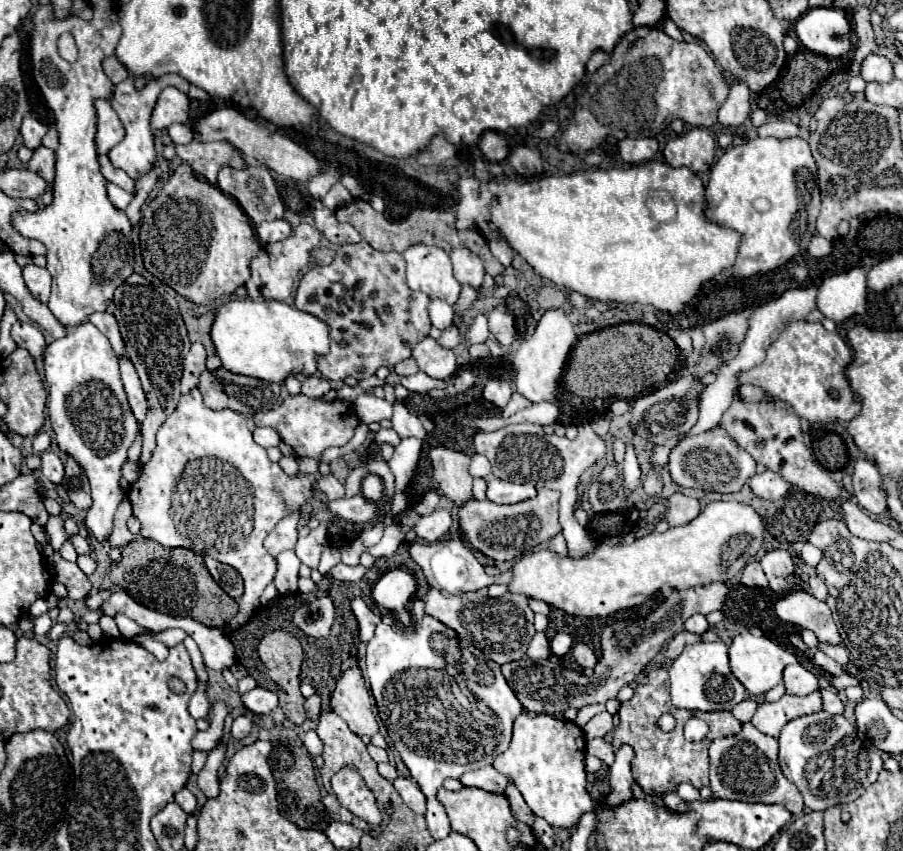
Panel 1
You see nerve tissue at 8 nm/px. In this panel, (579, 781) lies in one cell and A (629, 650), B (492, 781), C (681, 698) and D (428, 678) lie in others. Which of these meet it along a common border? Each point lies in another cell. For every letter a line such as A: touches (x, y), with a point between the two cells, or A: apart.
A: touches (542, 713)
B: touches (501, 773)
C: apart
D: touches (511, 738)

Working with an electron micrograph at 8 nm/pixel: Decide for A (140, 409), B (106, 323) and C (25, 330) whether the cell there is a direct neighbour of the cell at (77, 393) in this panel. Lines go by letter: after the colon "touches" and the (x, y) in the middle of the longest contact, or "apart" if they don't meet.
A: touches (125, 392)
B: touches (105, 335)
C: touches (43, 354)

